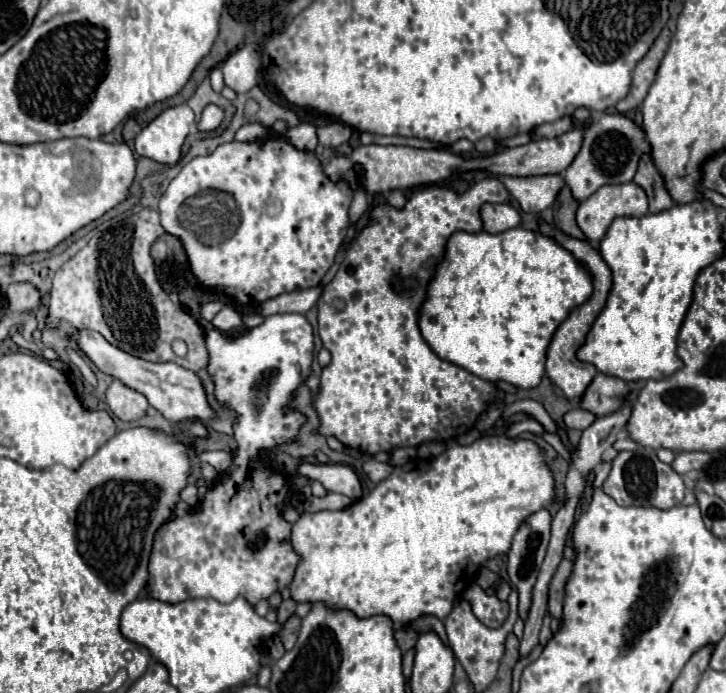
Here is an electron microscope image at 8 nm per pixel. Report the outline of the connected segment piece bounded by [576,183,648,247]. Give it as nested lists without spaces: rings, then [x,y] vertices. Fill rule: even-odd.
[[[636,183],[604,185],[592,197],[580,203],[576,211],[576,223],[584,237],[596,247],[614,219],[644,217],[646,213],[648,201],[642,187]]]

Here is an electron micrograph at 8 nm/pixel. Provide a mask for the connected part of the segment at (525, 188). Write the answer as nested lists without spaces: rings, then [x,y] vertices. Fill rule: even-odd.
[[[560,175],[500,177],[500,181],[526,213],[540,213],[548,209],[554,203],[558,191],[564,187],[564,179]]]

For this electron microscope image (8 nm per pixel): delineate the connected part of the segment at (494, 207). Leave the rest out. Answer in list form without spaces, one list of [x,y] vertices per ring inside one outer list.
[[[484,203],[480,207],[482,229],[488,233],[502,233],[506,229],[520,225],[520,215],[506,203]]]

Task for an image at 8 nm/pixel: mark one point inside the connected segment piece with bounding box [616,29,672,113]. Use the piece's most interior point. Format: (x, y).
(645, 71)

